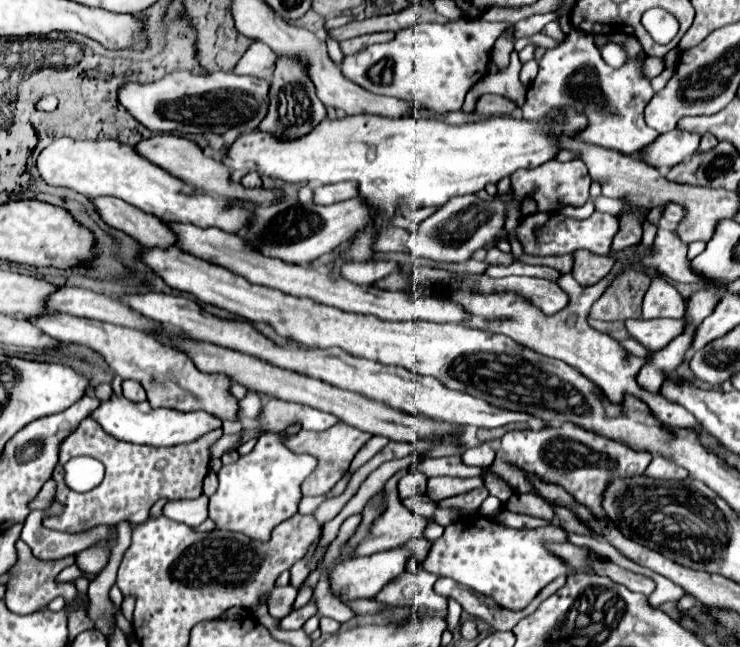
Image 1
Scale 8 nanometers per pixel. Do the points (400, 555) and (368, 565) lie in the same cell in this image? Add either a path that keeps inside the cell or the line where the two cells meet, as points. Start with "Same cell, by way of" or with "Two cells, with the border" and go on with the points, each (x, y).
Same cell, by way of (384, 566)

